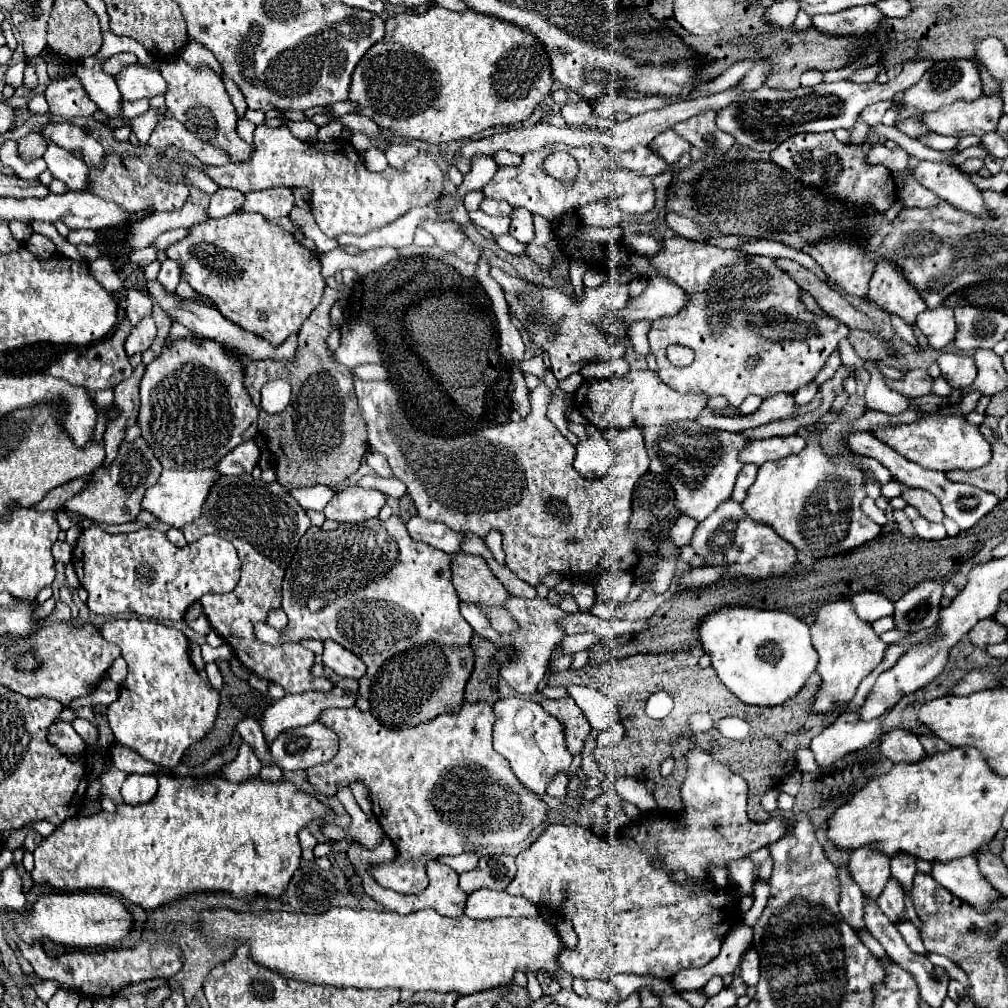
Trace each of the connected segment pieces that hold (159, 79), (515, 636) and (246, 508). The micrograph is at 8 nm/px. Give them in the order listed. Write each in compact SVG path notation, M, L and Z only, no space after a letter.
M138 63L124 67L124 71L120 71L120 75L116 77L116 85L122 97L128 101L136 101L142 97L150 99L166 93L164 77L158 71L150 71Z
M510 595L506 599L506 611L512 615L512 619L516 619L518 623L518 631L502 637L498 631L494 631L494 627L488 623L484 611L480 611L480 607L476 607L474 603L464 603L460 601L460 613L462 617L472 625L472 629L482 635L488 637L490 641L498 643L500 647L510 645L516 653L514 659L510 659L504 669L502 669L502 679L516 691L522 695L536 695L538 693L538 685L542 681L542 675L546 675L548 669L548 661L550 655L556 647L556 643L560 643L564 639L564 631L560 631L558 627L558 619L562 619L566 613L558 607L558 605L550 605L546 599L542 597L534 597L534 599L526 599L526 597L514 597Z
M220 475L204 501L200 519L182 529L186 541L198 541L202 535L214 533L232 541L236 547L242 559L242 577L236 589L226 595L204 595L200 599L204 615L208 617L212 629L232 647L236 659L250 673L282 685L286 693L332 691L334 687L330 679L312 675L314 653L310 649L304 649L300 643L268 645L254 635L254 625L264 623L268 611L280 609L284 571L308 527L310 519L306 511L280 483L266 483L262 479L254 479L252 475Z

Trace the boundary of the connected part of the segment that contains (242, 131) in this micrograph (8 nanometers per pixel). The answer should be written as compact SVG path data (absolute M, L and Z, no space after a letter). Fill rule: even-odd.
M239 118L238 119L238 135L246 141L246 143L250 143L252 145L252 135L254 135L254 131L256 129L256 125L252 123L252 121L248 121L248 119Z

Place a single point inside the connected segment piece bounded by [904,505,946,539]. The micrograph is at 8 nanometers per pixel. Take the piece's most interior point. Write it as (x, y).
(925, 529)

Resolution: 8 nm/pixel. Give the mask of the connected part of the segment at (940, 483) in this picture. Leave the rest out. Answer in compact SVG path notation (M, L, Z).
M868 431L854 433L854 435L850 435L846 441L848 441L848 445L850 445L850 449L852 449L854 453L860 453L860 455L866 455L866 457L872 457L872 459L878 459L884 467L890 469L890 473L892 473L898 481L906 483L908 487L920 487L920 489L926 489L926 491L930 491L932 495L936 495L936 497L940 499L940 503L942 503L944 515L950 517L952 521L956 521L962 531L964 531L964 529L970 529L978 519L982 519L986 513L990 513L990 511L998 505L998 497L996 497L996 495L986 493L986 491L982 491L982 489L978 489L978 487L972 487L972 485L954 483L954 481L946 479L946 475L940 473L940 471L924 469L924 467L920 467L918 463L912 463L912 461L904 459L900 453L896 453L896 451L894 451L892 447L888 447L886 443L878 441L878 439L876 439L872 433L868 433Z

